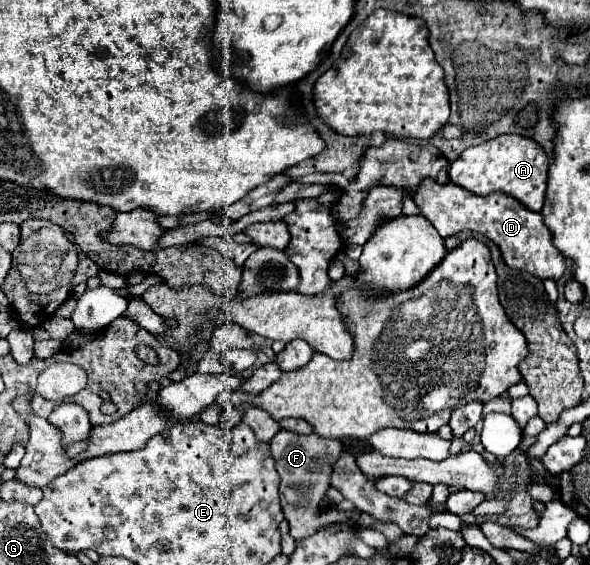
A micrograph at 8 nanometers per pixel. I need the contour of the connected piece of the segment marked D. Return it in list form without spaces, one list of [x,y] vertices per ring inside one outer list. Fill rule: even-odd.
[[[422,180],[414,190],[414,202],[420,214],[436,228],[440,236],[446,238],[463,230],[480,232],[490,238],[502,252],[504,262],[510,268],[526,270],[540,280],[558,280],[566,270],[566,258],[552,244],[552,232],[544,224],[538,212],[530,212],[516,198],[494,192],[488,196],[478,196],[456,184],[434,184],[432,180]]]

